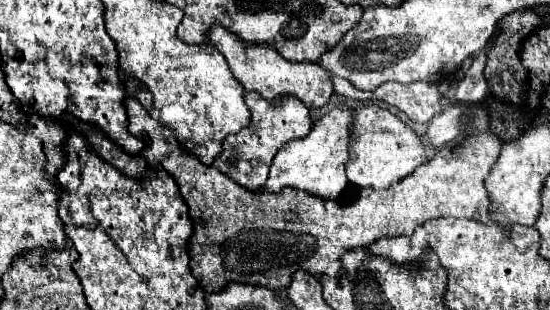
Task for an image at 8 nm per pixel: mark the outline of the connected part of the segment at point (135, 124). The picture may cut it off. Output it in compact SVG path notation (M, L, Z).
M127 99L127 117L129 131L145 143L145 149L135 157L121 151L99 129L85 123L79 125L79 129L89 139L93 151L101 153L101 157L119 171L131 177L143 177L147 165L161 165L175 177L195 227L189 239L189 265L207 293L219 291L229 281L261 283L281 291L297 269L311 275L325 275L329 273L329 265L341 261L347 251L369 247L381 235L413 235L415 227L429 219L463 217L487 223L489 195L485 191L485 177L493 163L497 163L497 155L503 147L503 141L495 135L469 135L465 139L459 135L391 189L361 189L357 201L339 205L337 201L323 201L323 197L295 187L285 187L279 193L249 191L223 175L217 167L207 167L197 157L177 147L173 131L157 125L137 99Z

